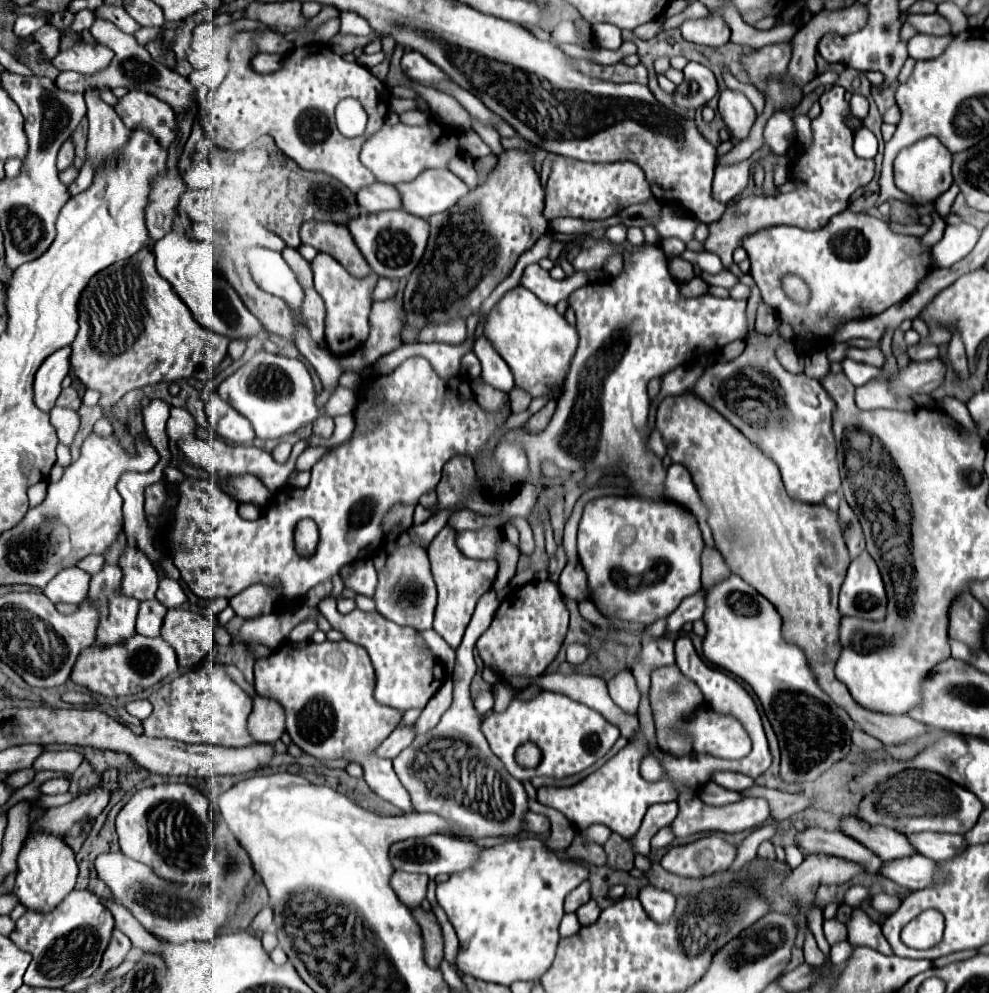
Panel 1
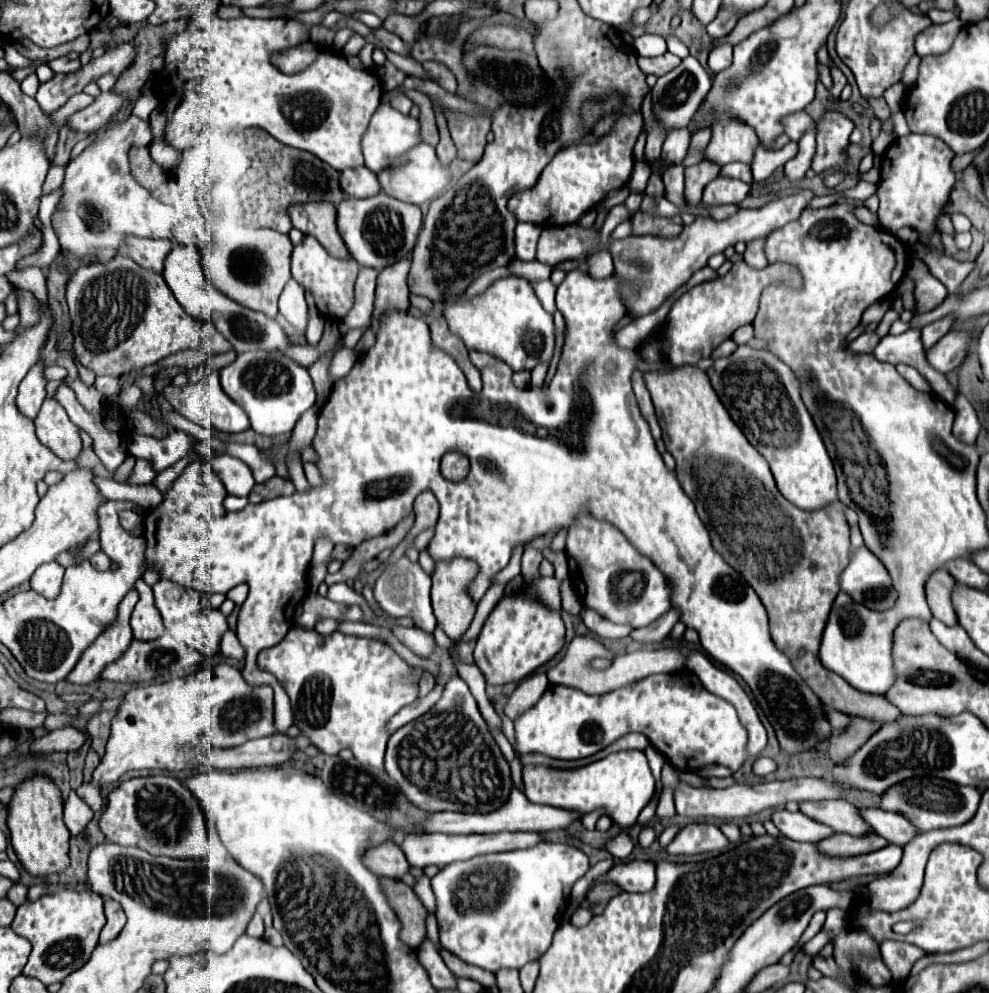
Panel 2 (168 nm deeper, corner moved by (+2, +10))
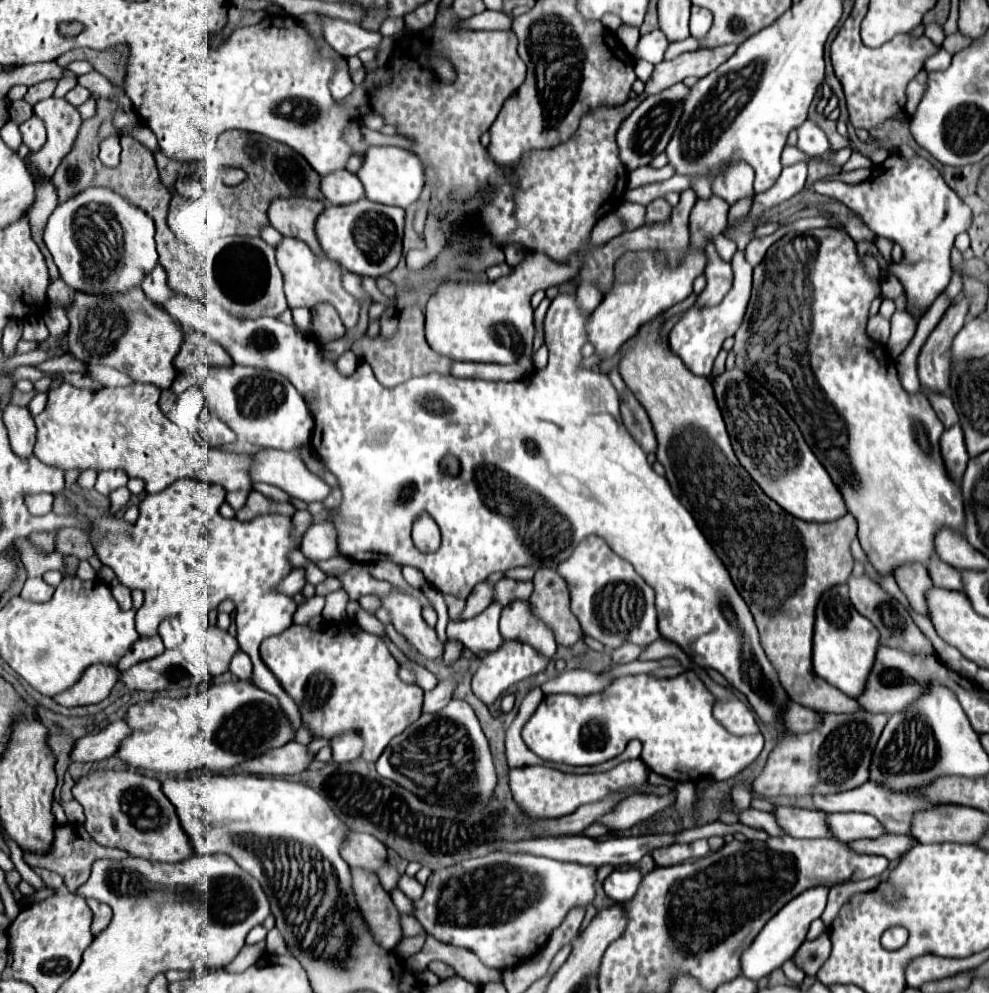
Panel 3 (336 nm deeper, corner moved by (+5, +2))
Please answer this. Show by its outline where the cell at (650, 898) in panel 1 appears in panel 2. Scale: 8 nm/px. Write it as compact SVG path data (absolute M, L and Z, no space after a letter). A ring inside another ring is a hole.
M633 860L627 864L615 864L607 878L619 884L625 892L651 892L655 888L657 876L655 876L655 864Z

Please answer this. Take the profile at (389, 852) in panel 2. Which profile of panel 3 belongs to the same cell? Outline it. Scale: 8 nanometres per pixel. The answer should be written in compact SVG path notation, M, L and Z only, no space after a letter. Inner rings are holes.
M350 830L340 852L352 868L358 866L376 872L382 864L386 864L386 846L370 834Z

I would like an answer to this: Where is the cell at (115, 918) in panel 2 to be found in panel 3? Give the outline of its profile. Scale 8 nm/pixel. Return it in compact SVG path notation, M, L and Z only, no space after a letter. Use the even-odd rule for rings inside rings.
M88 898L86 904L90 906L92 914L94 914L94 922L92 922L92 934L98 936L98 932L102 932L102 928L106 928L106 924L110 924L112 920L112 908L108 908L106 904Z

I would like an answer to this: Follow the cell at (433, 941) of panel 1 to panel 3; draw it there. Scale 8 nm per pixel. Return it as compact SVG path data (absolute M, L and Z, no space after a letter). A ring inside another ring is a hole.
M350 868L352 872L352 888L356 894L358 910L368 924L374 940L392 950L402 940L400 930L400 912L390 900L390 894L380 886L378 876L364 868Z

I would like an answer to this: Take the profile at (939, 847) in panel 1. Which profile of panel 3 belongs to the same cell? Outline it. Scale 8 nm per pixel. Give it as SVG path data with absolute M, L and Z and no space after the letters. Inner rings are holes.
M848 812L848 814L826 814L826 826L830 834L844 844L860 840L860 838L878 838L884 834L882 824L870 814L858 814L858 812Z

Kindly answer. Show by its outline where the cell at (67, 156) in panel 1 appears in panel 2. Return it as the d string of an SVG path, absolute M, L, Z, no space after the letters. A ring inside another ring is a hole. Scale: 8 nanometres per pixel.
M53 164L51 170L49 170L49 176L47 176L47 182L45 182L45 194L59 188L63 184L63 178L65 178L65 166Z

